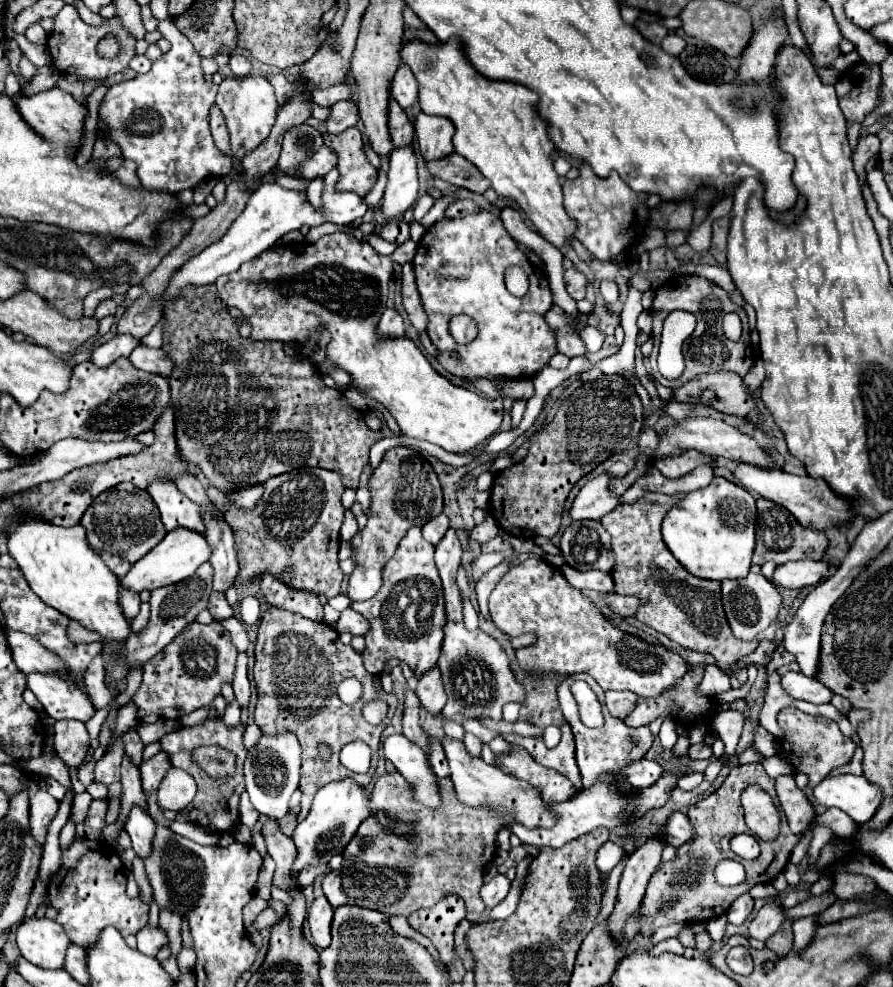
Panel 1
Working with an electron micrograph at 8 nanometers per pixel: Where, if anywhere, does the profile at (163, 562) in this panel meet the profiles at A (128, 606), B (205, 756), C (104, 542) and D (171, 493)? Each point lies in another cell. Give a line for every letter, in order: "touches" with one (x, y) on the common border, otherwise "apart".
A: touches (128, 588)
B: apart
C: touches (151, 549)
D: touches (186, 527)

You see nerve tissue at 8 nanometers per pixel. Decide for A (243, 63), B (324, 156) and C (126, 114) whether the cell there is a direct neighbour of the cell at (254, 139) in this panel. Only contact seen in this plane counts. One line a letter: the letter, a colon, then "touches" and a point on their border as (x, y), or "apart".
A: touches (241, 78)
B: apart
C: touches (216, 95)

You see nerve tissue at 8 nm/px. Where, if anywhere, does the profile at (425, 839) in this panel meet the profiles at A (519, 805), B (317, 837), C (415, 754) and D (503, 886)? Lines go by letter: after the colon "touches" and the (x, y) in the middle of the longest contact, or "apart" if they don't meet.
A: touches (477, 806)
B: touches (360, 824)
C: touches (414, 794)
D: touches (481, 896)

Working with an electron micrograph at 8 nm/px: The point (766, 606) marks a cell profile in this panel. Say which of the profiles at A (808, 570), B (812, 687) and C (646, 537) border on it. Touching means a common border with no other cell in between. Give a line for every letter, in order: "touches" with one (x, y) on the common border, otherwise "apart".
A: touches (774, 583)
B: apart
C: touches (728, 620)

